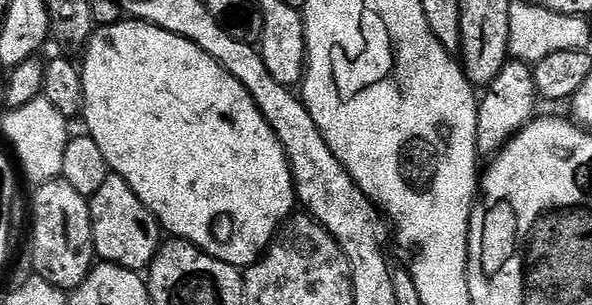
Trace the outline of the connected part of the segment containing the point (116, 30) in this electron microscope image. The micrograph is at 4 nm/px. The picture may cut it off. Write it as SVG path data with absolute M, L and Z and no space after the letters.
M123 18L120 24L111 24L108 28L96 27L92 31L83 53L85 54L83 62L81 61L83 78L81 120L87 123L86 135L91 136L93 142L97 142L97 146L101 146L101 154L105 158L108 169L114 175L125 178L125 182L129 182L133 194L137 194L137 198L141 198L143 205L159 219L160 229L164 233L171 232L167 234L194 244L202 252L207 252L213 258L231 264L234 268L246 270L256 264L272 240L275 239L276 232L296 211L297 197L295 180L291 176L291 163L287 161L287 151L284 150L283 143L280 142L277 134L264 118L257 102L253 102L246 86L237 82L237 78L233 78L231 72L223 69L218 60L209 58L209 54L201 51L192 40L159 28L156 24L147 24L144 20Z

